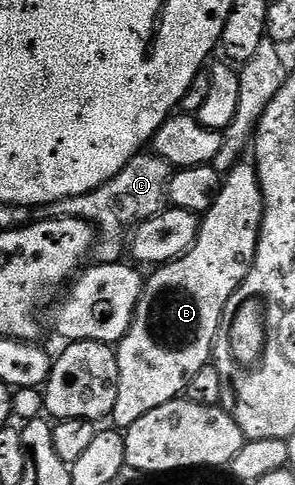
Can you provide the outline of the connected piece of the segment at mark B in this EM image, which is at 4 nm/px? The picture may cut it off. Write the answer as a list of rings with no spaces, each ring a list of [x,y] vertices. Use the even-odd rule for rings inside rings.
[[[255,164],[233,165],[223,178],[220,194],[203,214],[194,244],[145,280],[130,331],[115,346],[118,399],[110,421],[117,430],[127,431],[154,407],[177,400],[190,379],[210,364],[222,311],[254,263],[263,214]]]

